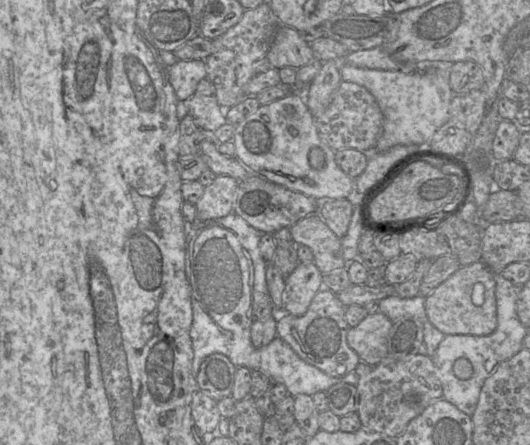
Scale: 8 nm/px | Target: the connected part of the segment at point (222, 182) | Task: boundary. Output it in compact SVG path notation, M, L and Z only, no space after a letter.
M228 175L216 176L215 180L208 186L205 186L202 197L195 204L196 219L207 221L211 219L222 218L234 212L234 204L237 198L239 182Z

